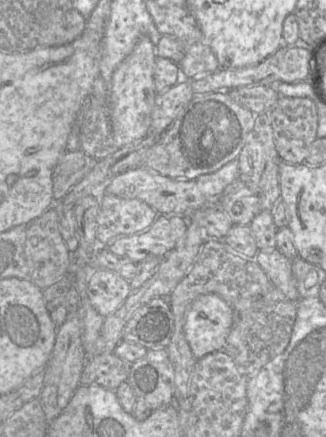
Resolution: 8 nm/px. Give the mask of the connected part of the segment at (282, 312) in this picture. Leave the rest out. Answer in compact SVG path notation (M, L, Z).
M207 240L186 276L169 296L174 333L166 349L174 370L175 405L187 396L196 363L184 334L186 316L193 301L203 294L219 295L232 309L232 327L224 348L218 351L227 353L245 375L255 373L285 350L296 319L297 303L289 300L273 285L254 258L235 252L223 240Z

